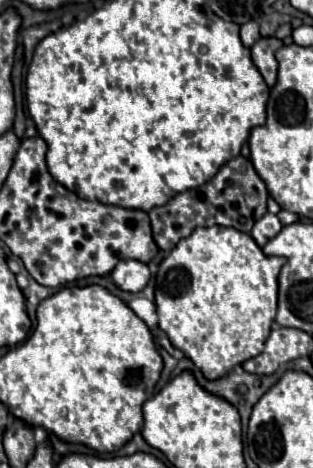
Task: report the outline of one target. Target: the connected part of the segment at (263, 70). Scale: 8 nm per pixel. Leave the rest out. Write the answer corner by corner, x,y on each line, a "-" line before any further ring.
260,38
250,50
252,50
252,62
258,68
258,72
262,74
264,82
272,88
276,82
276,70
278,70
278,62
274,58
274,52
282,46
282,42
278,38

